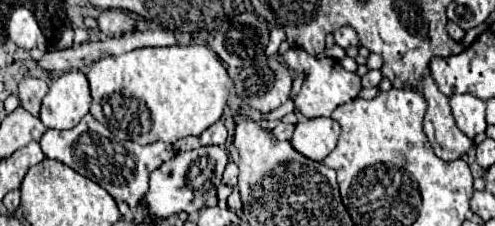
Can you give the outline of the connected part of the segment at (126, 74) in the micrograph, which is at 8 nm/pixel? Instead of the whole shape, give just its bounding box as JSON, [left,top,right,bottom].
[88,45,230,145]

